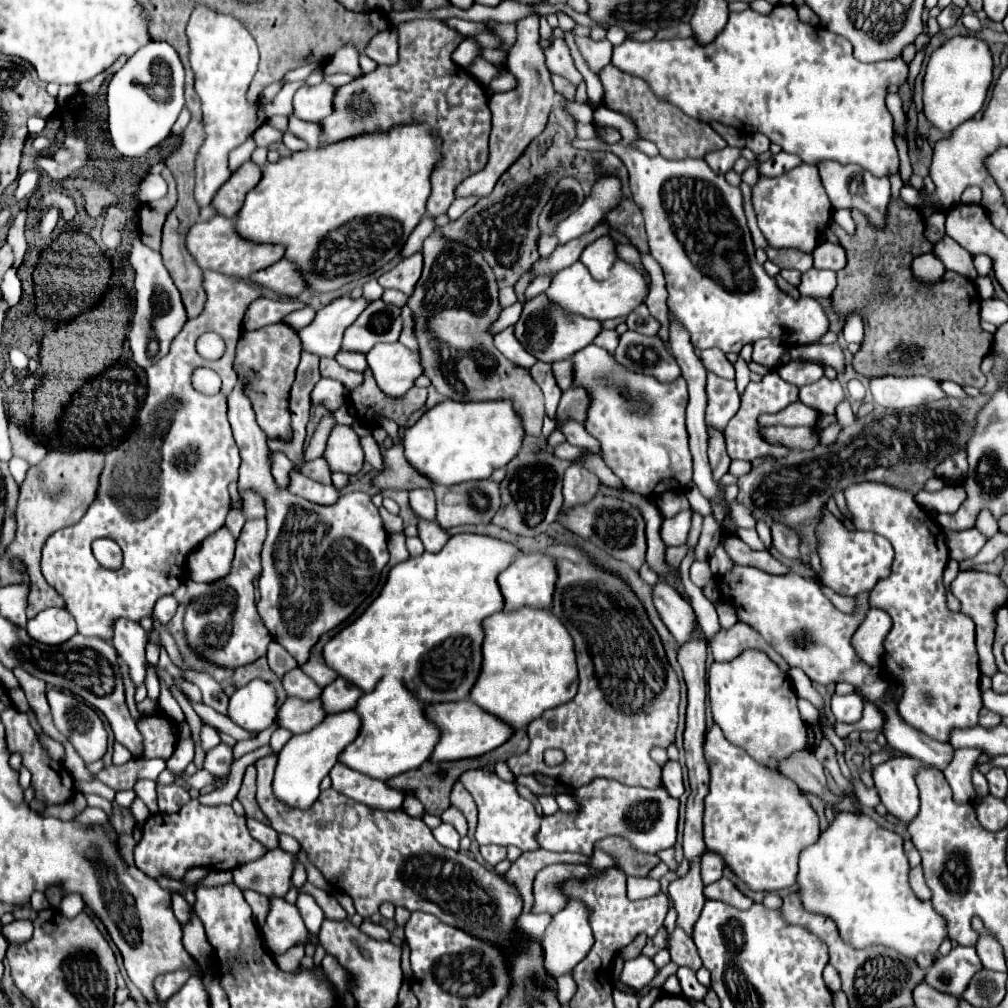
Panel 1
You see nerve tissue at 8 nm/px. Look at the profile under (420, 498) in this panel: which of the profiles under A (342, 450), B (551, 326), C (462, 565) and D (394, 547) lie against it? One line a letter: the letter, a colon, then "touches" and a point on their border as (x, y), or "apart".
A: apart
B: apart
C: apart
D: apart

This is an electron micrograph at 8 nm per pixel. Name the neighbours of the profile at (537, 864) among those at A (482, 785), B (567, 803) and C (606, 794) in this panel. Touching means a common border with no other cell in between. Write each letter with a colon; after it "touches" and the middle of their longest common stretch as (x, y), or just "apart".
A: touches (530, 850)
B: apart
C: touches (565, 851)

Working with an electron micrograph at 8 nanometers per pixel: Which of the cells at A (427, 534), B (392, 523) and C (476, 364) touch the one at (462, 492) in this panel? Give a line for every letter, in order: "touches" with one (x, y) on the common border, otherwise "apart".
A: touches (443, 528)
B: apart
C: apart

